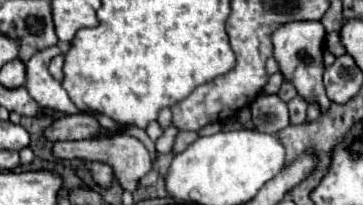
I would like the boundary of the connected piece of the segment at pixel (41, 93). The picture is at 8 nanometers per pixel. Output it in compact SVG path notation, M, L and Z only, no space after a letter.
M49 47L49 49L43 49L39 53L35 53L27 65L25 65L25 71L27 71L27 83L25 87L29 89L29 95L41 105L41 107L49 107L49 109L55 109L55 111L61 111L65 115L75 115L75 113L81 113L73 101L69 99L67 91L63 89L61 81L55 81L51 77L51 73L47 71L49 67L49 61L59 55L59 47Z

